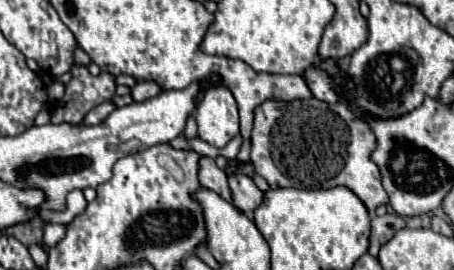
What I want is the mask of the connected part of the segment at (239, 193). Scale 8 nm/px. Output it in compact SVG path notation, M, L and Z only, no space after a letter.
M243 174L229 176L229 188L233 192L235 206L241 208L245 214L251 214L253 208L257 208L257 204L261 204L263 192L255 186L255 182L249 176L243 176Z

